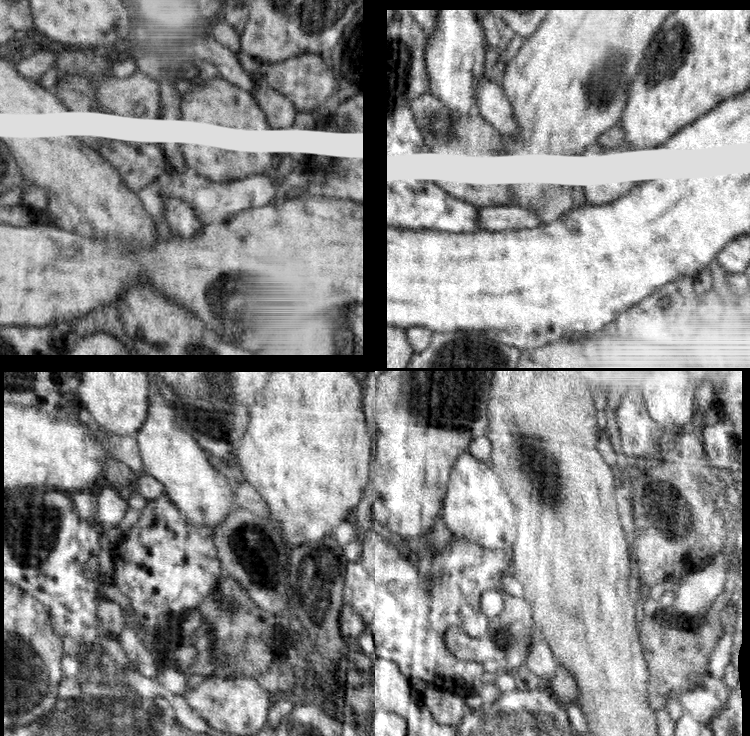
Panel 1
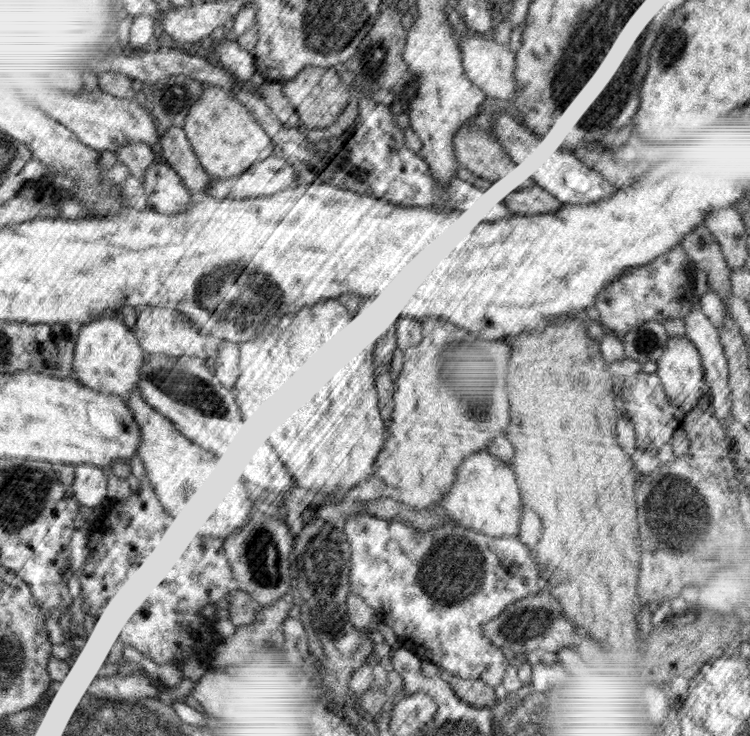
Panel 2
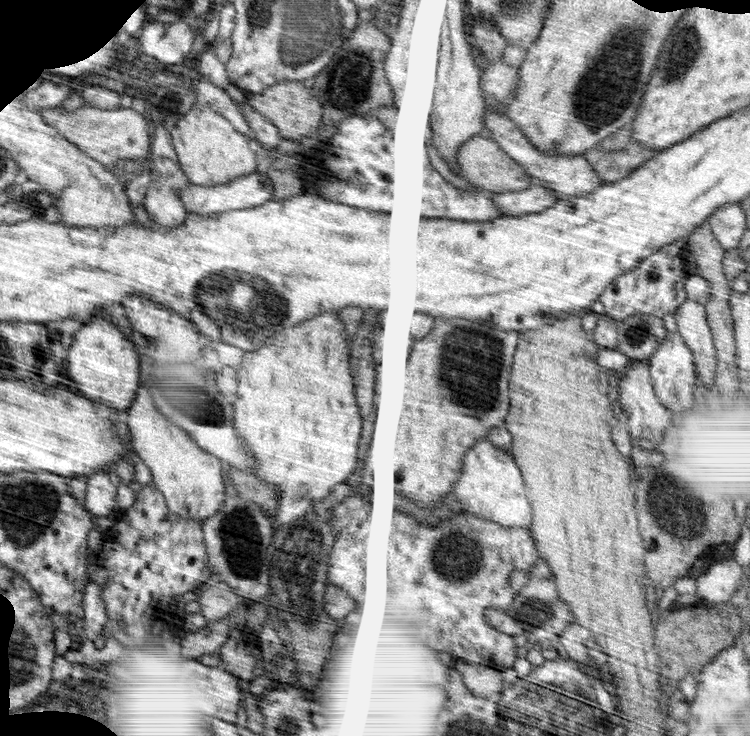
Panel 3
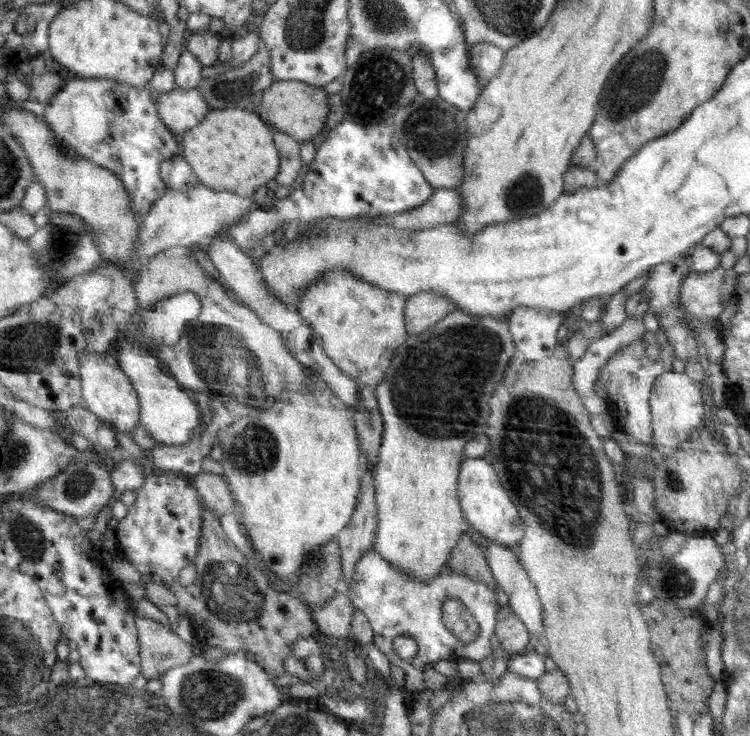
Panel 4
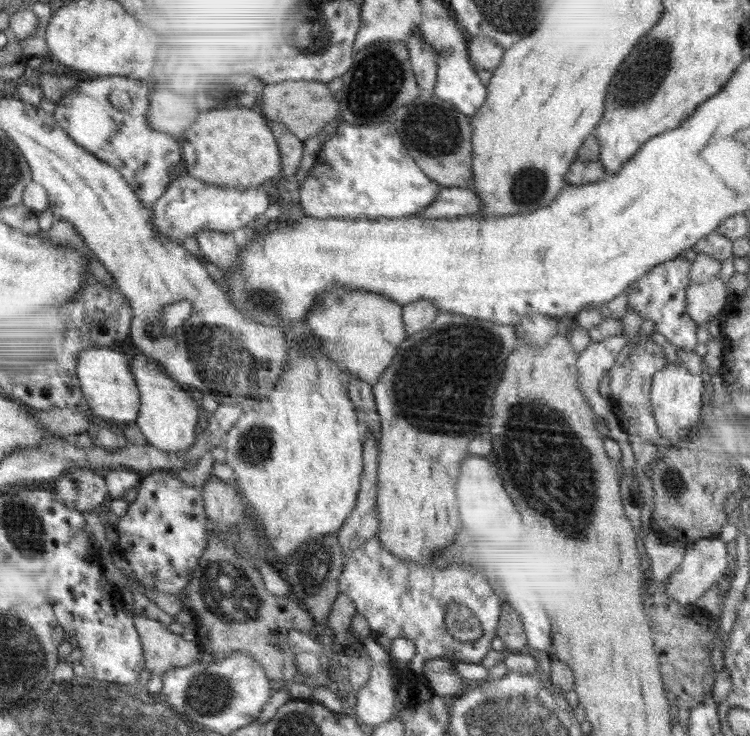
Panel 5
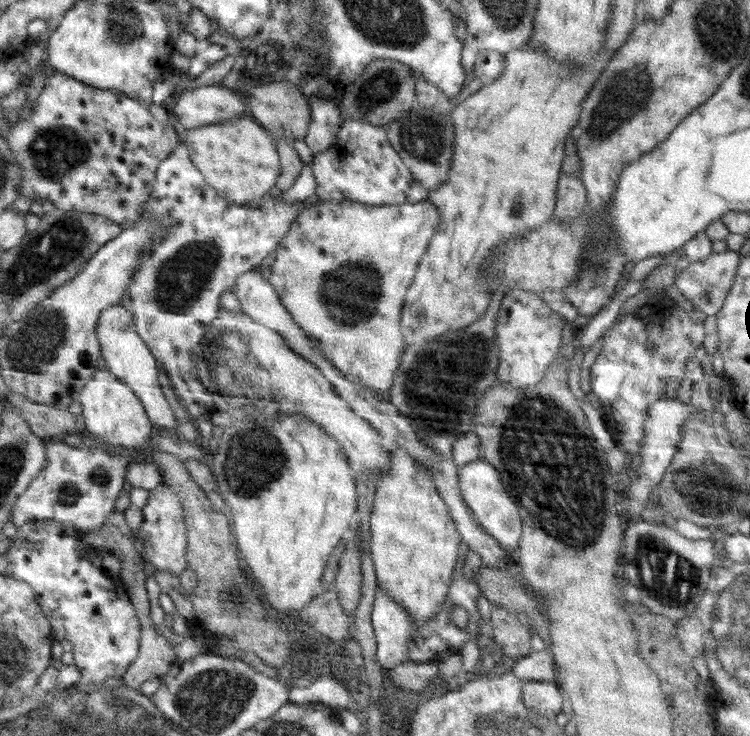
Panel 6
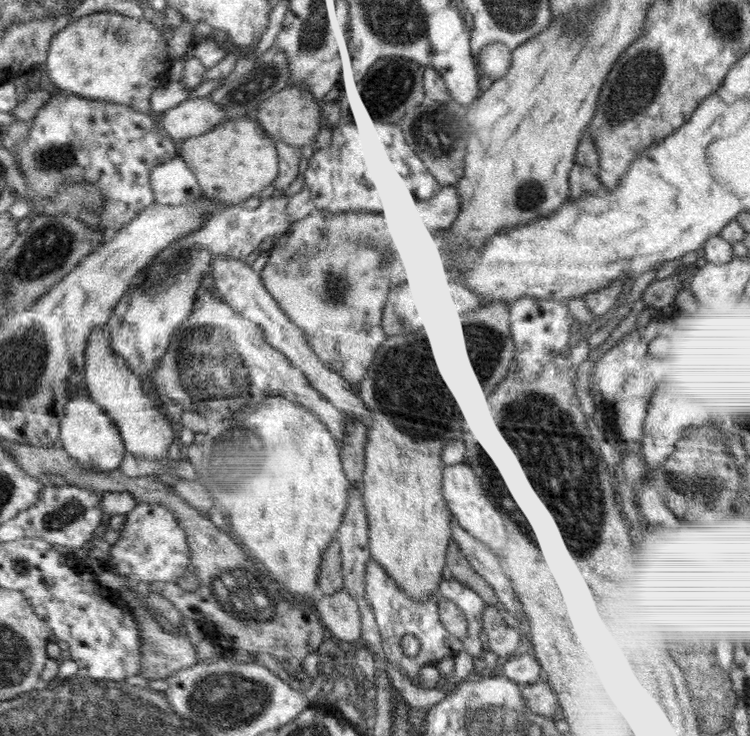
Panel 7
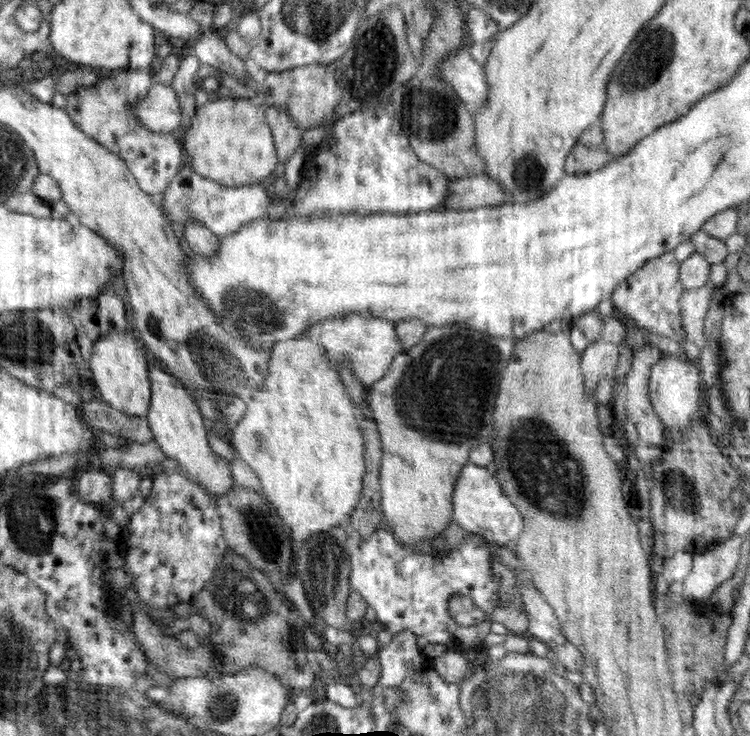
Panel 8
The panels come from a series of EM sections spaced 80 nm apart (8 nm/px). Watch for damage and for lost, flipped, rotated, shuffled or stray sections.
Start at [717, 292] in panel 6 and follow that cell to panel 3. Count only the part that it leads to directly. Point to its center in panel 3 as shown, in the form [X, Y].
[691, 320]

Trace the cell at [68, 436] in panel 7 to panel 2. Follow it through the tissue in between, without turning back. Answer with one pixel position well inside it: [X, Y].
[107, 356]

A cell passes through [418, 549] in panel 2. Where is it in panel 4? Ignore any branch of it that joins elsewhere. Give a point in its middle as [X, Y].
[396, 605]

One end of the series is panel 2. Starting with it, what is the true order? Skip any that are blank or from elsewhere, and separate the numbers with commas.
2, 3, 1, 8, 5, 4, 7, 6

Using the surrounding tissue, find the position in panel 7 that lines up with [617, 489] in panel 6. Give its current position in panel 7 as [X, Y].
[614, 489]

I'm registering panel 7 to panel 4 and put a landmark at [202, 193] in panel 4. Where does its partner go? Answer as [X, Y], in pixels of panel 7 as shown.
[197, 196]

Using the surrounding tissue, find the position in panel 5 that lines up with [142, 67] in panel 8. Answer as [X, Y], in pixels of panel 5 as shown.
[138, 73]

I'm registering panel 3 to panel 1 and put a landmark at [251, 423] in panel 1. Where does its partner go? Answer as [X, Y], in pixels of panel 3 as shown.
[239, 404]

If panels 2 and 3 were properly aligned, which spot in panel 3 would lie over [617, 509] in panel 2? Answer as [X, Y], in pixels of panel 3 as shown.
[616, 505]

